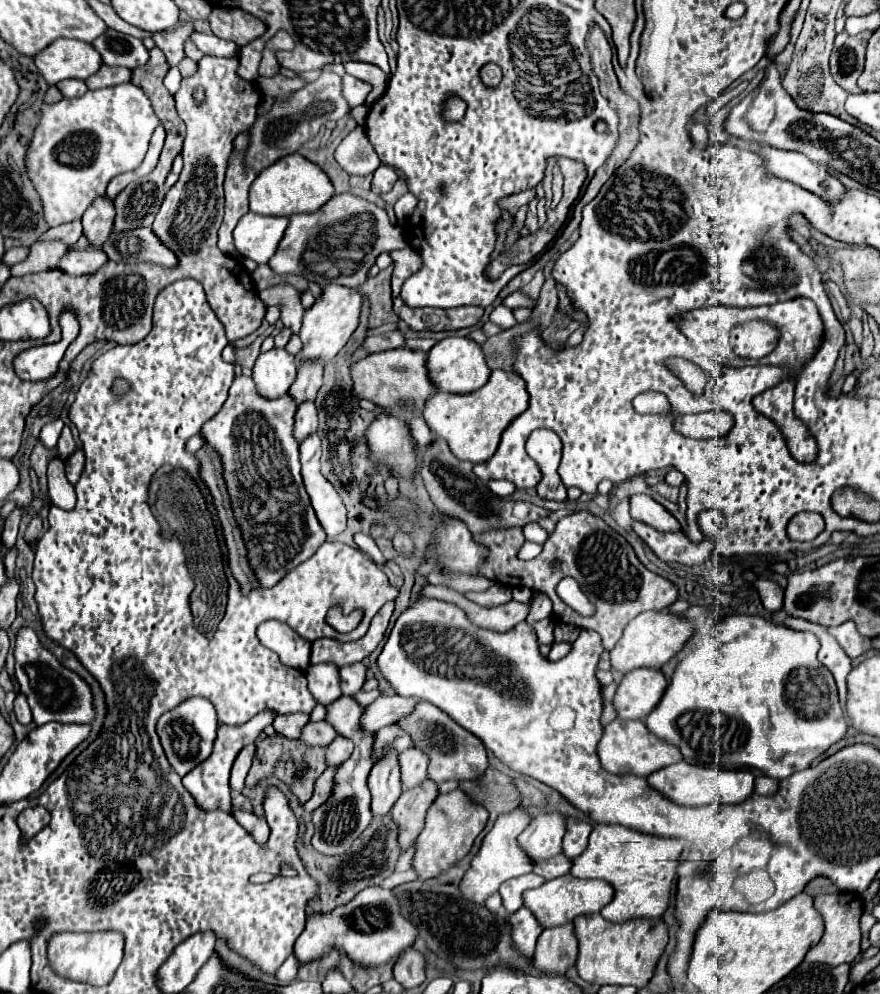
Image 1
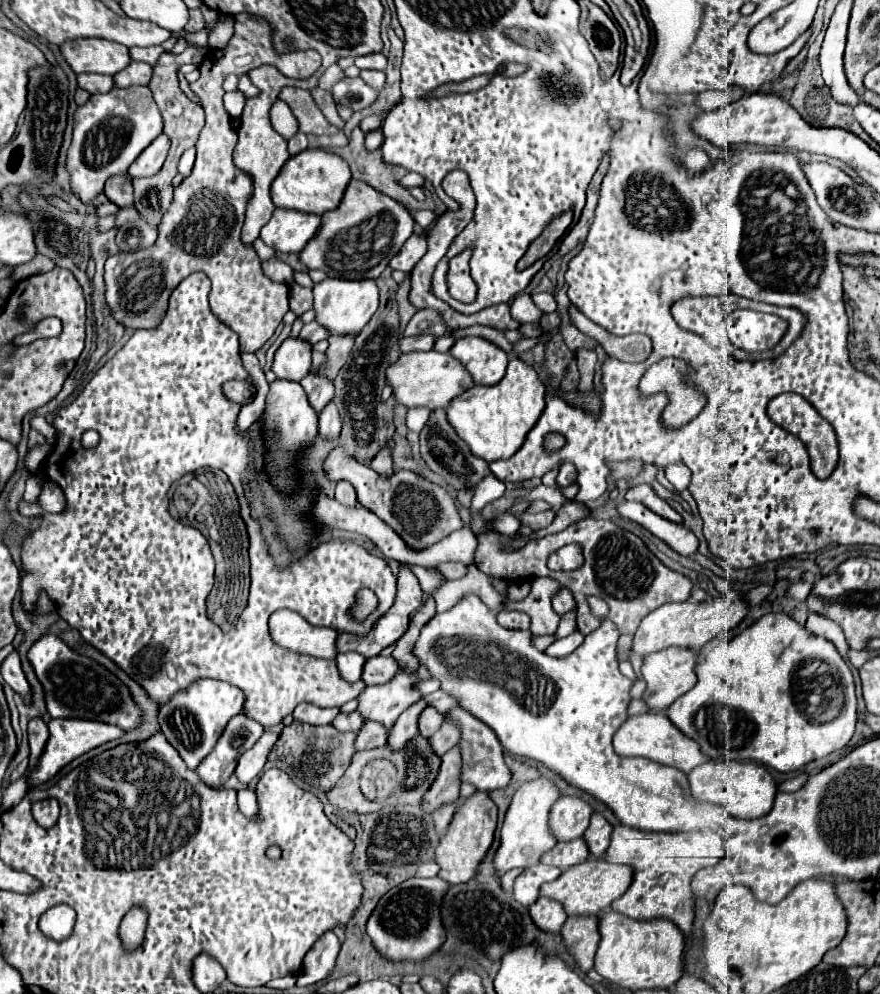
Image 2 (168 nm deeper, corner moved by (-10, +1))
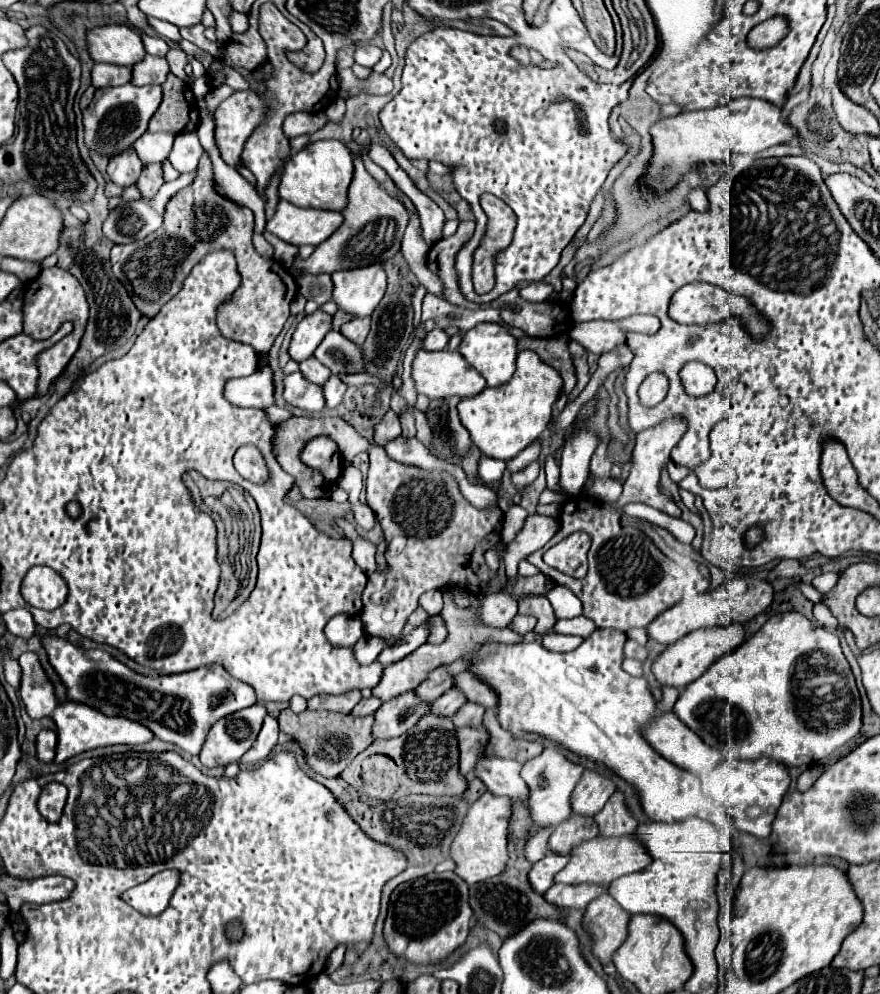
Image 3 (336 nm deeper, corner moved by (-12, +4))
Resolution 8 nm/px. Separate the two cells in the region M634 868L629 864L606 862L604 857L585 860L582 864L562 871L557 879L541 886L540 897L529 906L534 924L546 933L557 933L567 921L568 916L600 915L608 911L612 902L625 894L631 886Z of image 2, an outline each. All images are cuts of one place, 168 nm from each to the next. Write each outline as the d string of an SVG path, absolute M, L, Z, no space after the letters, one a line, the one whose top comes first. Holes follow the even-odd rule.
M604 857L585 860L582 864L571 866L562 871L557 879L541 886L540 896L557 900L567 911L568 916L600 915L608 911L612 902L625 894L631 886L634 868L629 864L606 862Z
M540 896L529 906L529 912L534 924L546 933L557 933L567 921L567 911L552 898Z

